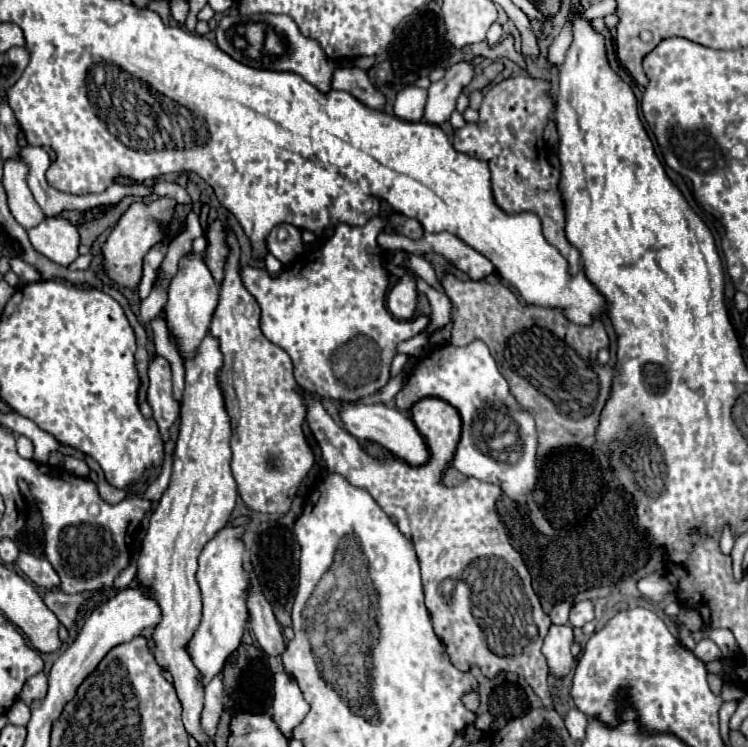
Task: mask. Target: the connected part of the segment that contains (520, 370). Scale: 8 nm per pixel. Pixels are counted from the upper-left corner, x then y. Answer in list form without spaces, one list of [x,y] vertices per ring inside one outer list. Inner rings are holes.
[[[447,273],[441,281],[445,293],[451,297],[453,309],[451,309],[451,343],[457,347],[463,347],[475,339],[481,339],[489,345],[491,353],[499,365],[499,371],[507,377],[513,397],[519,401],[519,405],[529,411],[535,417],[537,433],[539,433],[539,451],[537,459],[543,459],[547,451],[567,445],[581,445],[587,437],[595,435],[599,425],[601,409],[605,407],[605,401],[611,393],[613,373],[611,367],[601,365],[597,361],[599,349],[607,349],[611,345],[609,335],[605,327],[597,321],[591,327],[581,327],[565,319],[565,315],[559,309],[543,309],[535,305],[523,305],[509,287],[505,287],[499,279],[499,275],[489,275],[481,281],[459,281],[455,275]]]

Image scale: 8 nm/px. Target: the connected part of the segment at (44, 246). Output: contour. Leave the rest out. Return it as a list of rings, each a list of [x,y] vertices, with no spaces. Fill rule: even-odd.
[[[65,217],[43,219],[37,227],[29,229],[29,239],[41,255],[63,267],[69,267],[79,257],[77,227]]]

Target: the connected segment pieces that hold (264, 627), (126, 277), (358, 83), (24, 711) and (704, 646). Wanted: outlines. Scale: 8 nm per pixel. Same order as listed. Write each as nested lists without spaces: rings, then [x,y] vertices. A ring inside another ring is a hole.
[[[253,585],[249,587],[247,605],[249,605],[249,613],[251,613],[249,625],[257,637],[257,643],[263,647],[263,651],[267,655],[281,655],[286,648],[281,627],[279,627],[267,599]]]
[[[159,197],[151,203],[133,203],[119,219],[119,223],[115,225],[115,229],[111,231],[111,235],[103,245],[103,259],[105,259],[107,273],[117,285],[123,285],[123,287],[139,285],[143,257],[153,245],[157,245],[165,237],[163,227],[171,225],[175,207],[177,207],[177,201],[173,197]]]
[[[337,69],[333,75],[333,89],[353,93],[363,105],[383,111],[385,109],[385,95],[369,81],[363,69]]]
[[[17,701],[9,713],[7,713],[7,719],[11,725],[27,725],[29,723],[29,707],[25,705],[25,701]]]
[[[701,639],[699,643],[697,643],[697,647],[693,649],[693,653],[701,659],[701,661],[705,661],[705,663],[709,663],[709,661],[715,661],[715,659],[721,659],[723,655],[721,655],[721,651],[719,651],[719,647],[711,641],[711,639]]]

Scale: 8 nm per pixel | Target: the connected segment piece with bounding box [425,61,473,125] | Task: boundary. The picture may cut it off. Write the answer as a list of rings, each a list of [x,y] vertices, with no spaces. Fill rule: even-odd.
[[[457,63],[447,69],[445,77],[429,87],[429,99],[425,105],[425,121],[431,125],[443,125],[455,111],[457,97],[473,79],[473,67],[469,63]]]

